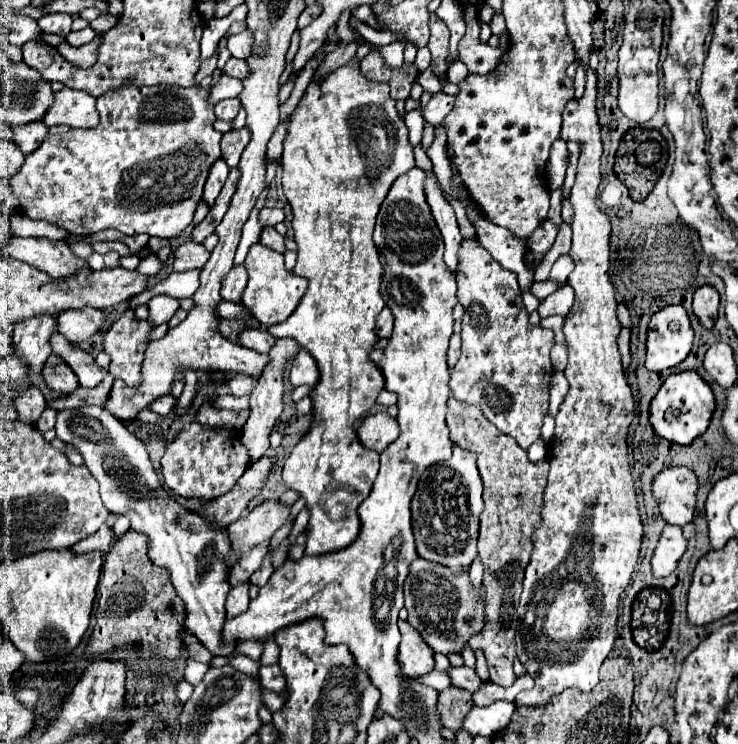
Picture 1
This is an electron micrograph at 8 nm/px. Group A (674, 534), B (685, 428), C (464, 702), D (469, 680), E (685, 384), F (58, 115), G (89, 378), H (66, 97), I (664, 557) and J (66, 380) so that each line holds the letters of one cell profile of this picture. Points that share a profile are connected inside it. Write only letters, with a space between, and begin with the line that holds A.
A I
B E
C
D
F H
G
J

